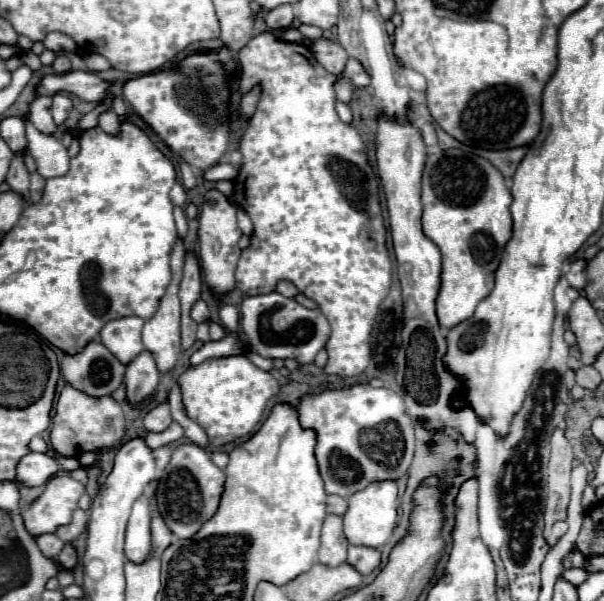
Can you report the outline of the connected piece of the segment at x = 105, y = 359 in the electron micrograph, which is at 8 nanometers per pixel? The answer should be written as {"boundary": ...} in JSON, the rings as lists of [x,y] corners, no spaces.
{"boundary":[[[92,341],[82,353],[62,359],[64,381],[90,397],[112,395],[122,385],[124,373],[126,367],[100,341]]]}

